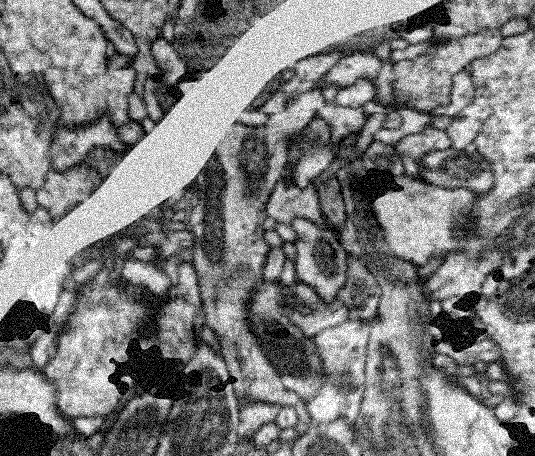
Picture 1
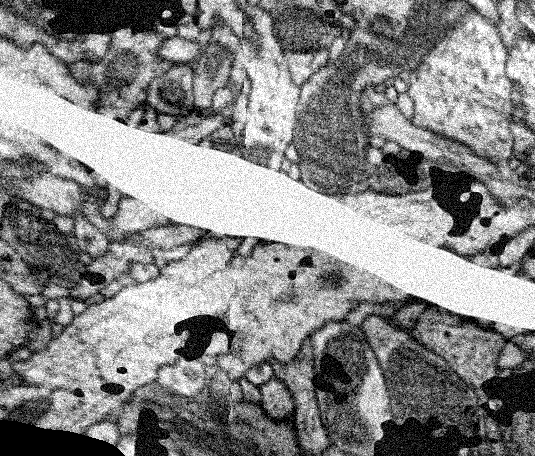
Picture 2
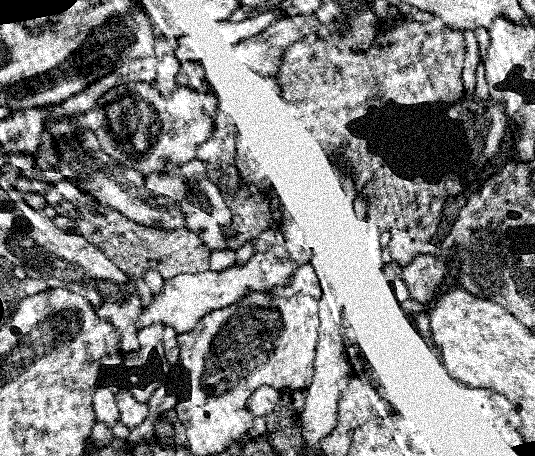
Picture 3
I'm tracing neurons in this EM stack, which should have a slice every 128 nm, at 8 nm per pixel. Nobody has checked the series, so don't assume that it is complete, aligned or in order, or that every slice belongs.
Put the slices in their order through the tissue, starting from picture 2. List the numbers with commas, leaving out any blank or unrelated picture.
2, 1, 3

